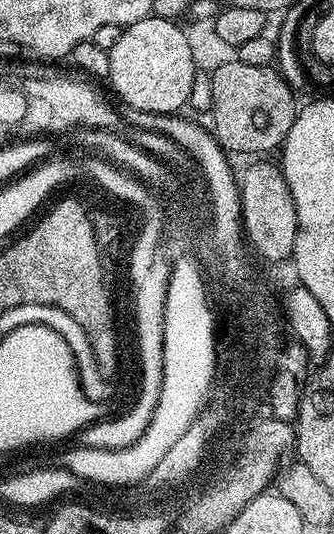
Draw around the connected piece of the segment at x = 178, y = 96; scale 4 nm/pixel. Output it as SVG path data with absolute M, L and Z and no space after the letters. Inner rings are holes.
M148 17L137 21L132 27L124 27L117 45L107 52L109 57L109 84L133 111L148 111L158 115L182 112L188 106L190 89L197 84L197 68L189 49L187 32L178 22Z

